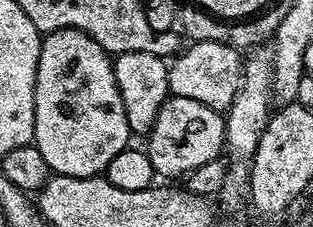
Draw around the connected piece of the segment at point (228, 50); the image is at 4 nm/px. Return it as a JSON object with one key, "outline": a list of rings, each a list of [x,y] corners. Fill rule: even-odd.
{"outline":[[[209,41],[188,43],[170,61],[167,69],[170,95],[193,98],[193,102],[205,102],[205,106],[209,106],[214,112],[226,113],[239,92],[244,61],[240,50],[231,45]]]}

